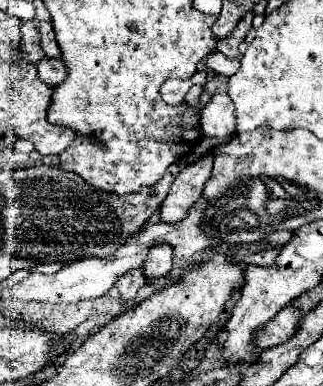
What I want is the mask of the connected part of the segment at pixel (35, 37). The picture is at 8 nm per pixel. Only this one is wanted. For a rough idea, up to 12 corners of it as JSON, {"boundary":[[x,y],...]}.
{"boundary":[[35,19],[23,21],[23,59],[37,63],[45,53]]}

